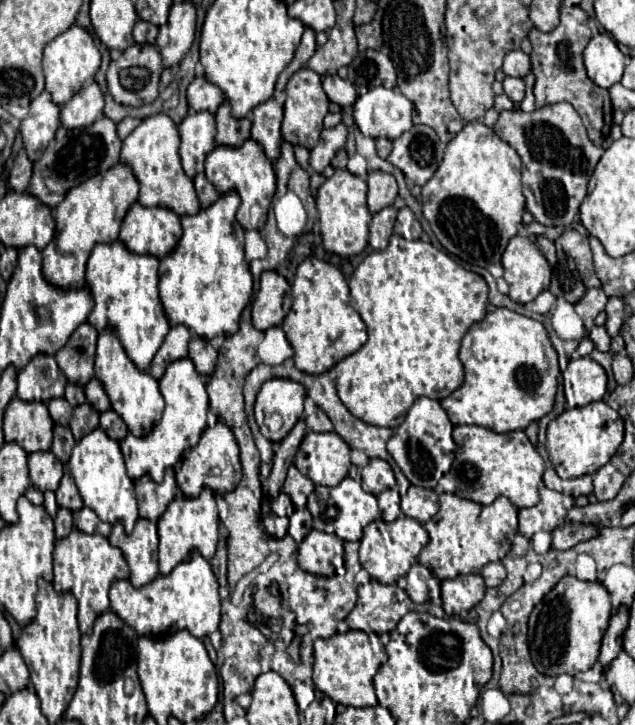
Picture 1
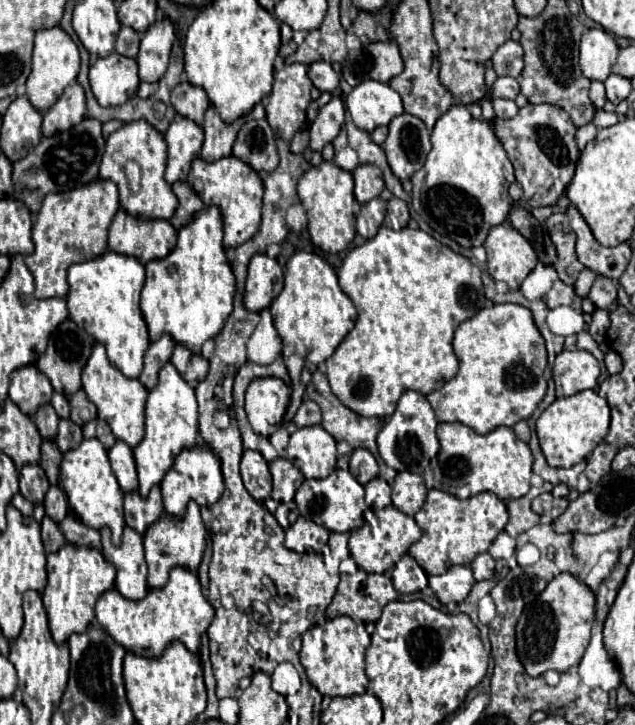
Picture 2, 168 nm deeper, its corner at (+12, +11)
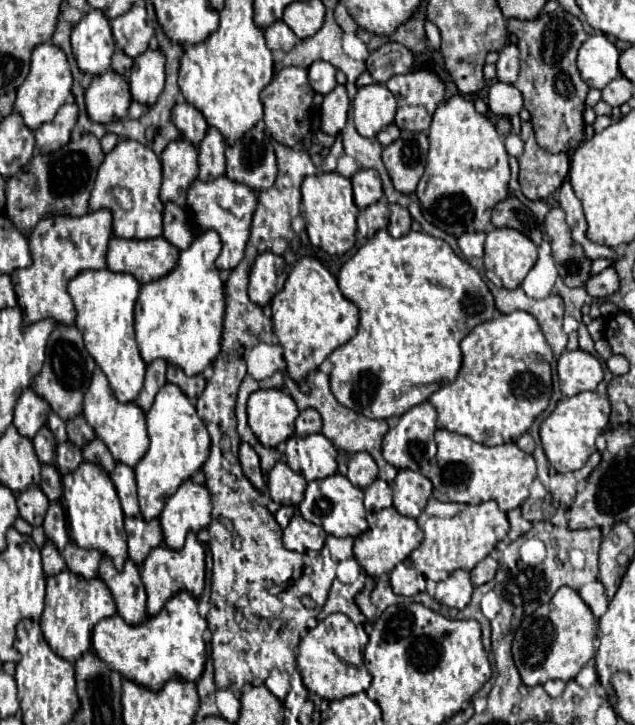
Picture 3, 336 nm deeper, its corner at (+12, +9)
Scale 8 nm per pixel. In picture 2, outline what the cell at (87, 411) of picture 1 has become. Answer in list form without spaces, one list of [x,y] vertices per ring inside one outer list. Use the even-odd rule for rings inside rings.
[[[60,419],[60,427],[58,427],[58,437],[56,437],[56,445],[62,453],[76,449],[82,443],[82,427],[80,425],[72,425],[70,419]]]

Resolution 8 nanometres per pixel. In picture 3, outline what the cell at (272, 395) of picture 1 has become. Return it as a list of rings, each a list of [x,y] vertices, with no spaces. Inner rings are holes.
[[[258,389],[248,399],[248,425],[264,447],[276,447],[294,433],[298,409],[282,389]]]

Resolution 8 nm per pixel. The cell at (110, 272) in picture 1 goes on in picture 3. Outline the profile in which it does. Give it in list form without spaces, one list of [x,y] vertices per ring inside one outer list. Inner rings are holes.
[[[110,269],[82,271],[68,283],[68,293],[76,307],[74,325],[84,335],[84,345],[94,357],[96,365],[108,377],[118,401],[134,401],[142,389],[146,363],[134,341],[134,303],[140,283],[130,273],[116,273]]]

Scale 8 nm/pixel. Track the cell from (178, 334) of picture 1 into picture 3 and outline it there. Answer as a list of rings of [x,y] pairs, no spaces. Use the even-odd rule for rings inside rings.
[[[156,359],[146,367],[146,381],[144,381],[144,387],[142,387],[136,403],[144,411],[148,411],[148,407],[152,407],[152,399],[156,397],[158,389],[164,383],[166,383],[166,363],[162,359]]]

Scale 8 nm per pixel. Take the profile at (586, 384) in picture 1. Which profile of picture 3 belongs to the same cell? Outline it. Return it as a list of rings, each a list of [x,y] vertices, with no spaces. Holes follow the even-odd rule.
[[[582,349],[564,351],[558,359],[560,389],[566,397],[572,397],[582,391],[594,391],[602,377],[604,371],[600,361]]]

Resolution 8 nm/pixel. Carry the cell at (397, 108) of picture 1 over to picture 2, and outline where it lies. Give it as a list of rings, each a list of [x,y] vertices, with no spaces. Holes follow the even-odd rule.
[[[362,81],[352,89],[346,107],[358,129],[372,133],[378,125],[388,125],[394,117],[402,115],[402,99],[388,85],[380,81]]]

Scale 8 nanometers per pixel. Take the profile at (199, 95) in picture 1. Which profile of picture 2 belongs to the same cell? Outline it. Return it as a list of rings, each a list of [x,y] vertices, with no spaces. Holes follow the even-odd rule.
[[[180,83],[172,91],[172,107],[180,117],[192,119],[194,123],[202,125],[204,113],[210,107],[210,101],[208,101],[204,89],[194,87],[190,83]]]

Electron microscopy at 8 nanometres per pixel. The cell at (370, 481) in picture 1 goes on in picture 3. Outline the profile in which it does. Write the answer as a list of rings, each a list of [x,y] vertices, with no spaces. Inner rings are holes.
[[[354,453],[348,461],[348,479],[360,487],[366,489],[370,483],[374,483],[378,477],[378,467],[374,459],[368,453]]]

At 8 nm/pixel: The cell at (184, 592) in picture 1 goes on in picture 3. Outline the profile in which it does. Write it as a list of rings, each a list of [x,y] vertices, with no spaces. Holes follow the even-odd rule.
[[[180,591],[162,607],[158,615],[152,615],[138,625],[128,625],[120,615],[98,621],[92,631],[92,649],[110,665],[110,669],[120,671],[124,679],[160,689],[162,683],[174,677],[188,681],[200,679],[204,671],[206,629],[208,621],[198,613],[198,601],[188,591]]]

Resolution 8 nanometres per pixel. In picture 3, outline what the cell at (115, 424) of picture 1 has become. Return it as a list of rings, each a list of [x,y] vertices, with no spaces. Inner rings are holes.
[[[98,437],[92,439],[92,441],[88,441],[88,445],[84,447],[82,453],[84,453],[84,459],[86,459],[86,461],[98,463],[98,465],[102,465],[102,467],[106,469],[106,473],[112,473],[116,461],[114,461],[112,453],[108,451],[108,447],[104,447],[104,443],[102,443]]]

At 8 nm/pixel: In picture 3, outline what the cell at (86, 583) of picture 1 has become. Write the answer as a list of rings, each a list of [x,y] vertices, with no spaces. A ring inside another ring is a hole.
[[[64,569],[62,573],[48,577],[46,607],[40,617],[40,627],[42,627],[44,639],[50,645],[50,649],[62,659],[74,663],[82,653],[90,649],[92,627],[100,619],[110,617],[114,613],[116,613],[116,603],[112,599],[110,589],[100,577],[80,579],[80,575],[72,575],[72,571]]]

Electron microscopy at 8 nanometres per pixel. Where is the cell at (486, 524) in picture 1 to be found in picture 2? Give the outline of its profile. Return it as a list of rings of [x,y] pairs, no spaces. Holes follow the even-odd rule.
[[[430,489],[422,509],[414,515],[422,529],[420,541],[410,547],[410,555],[430,575],[440,575],[452,565],[470,565],[472,559],[492,545],[496,535],[508,523],[506,505],[494,493],[478,493],[470,499],[458,499],[444,491]]]

